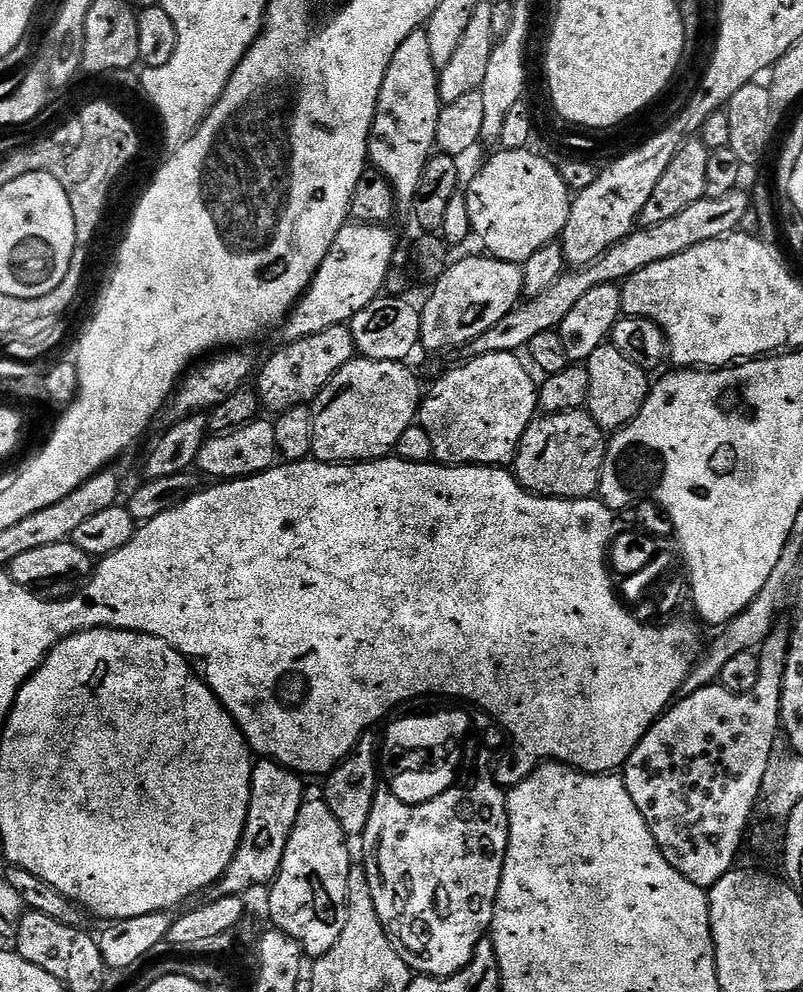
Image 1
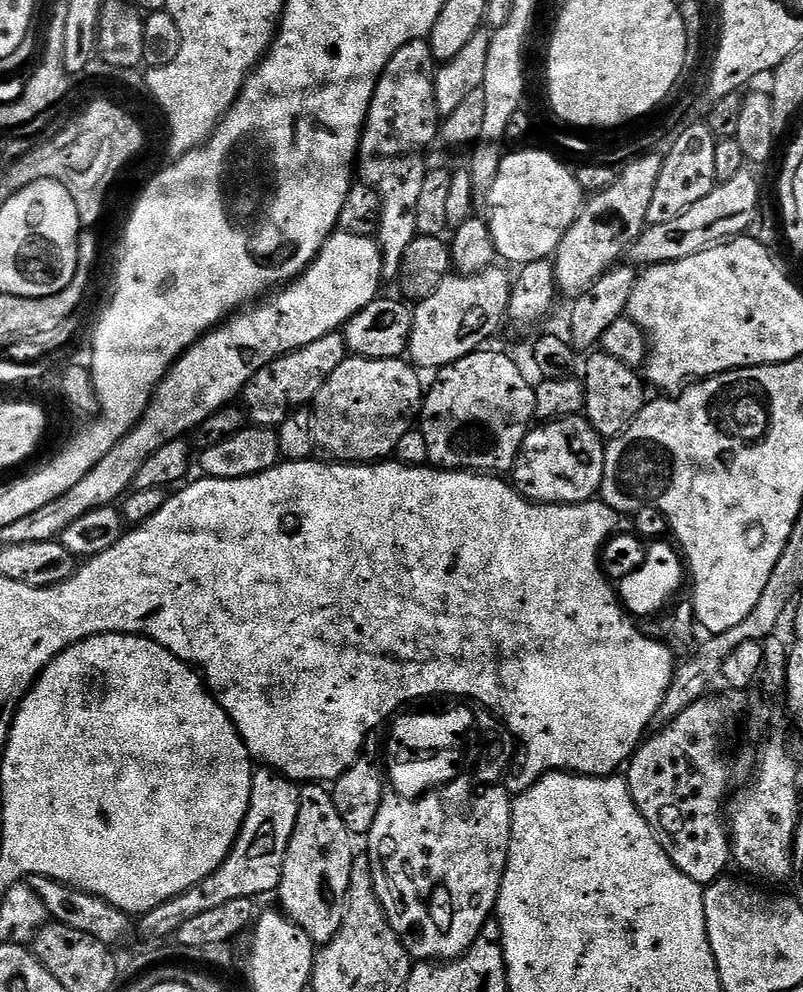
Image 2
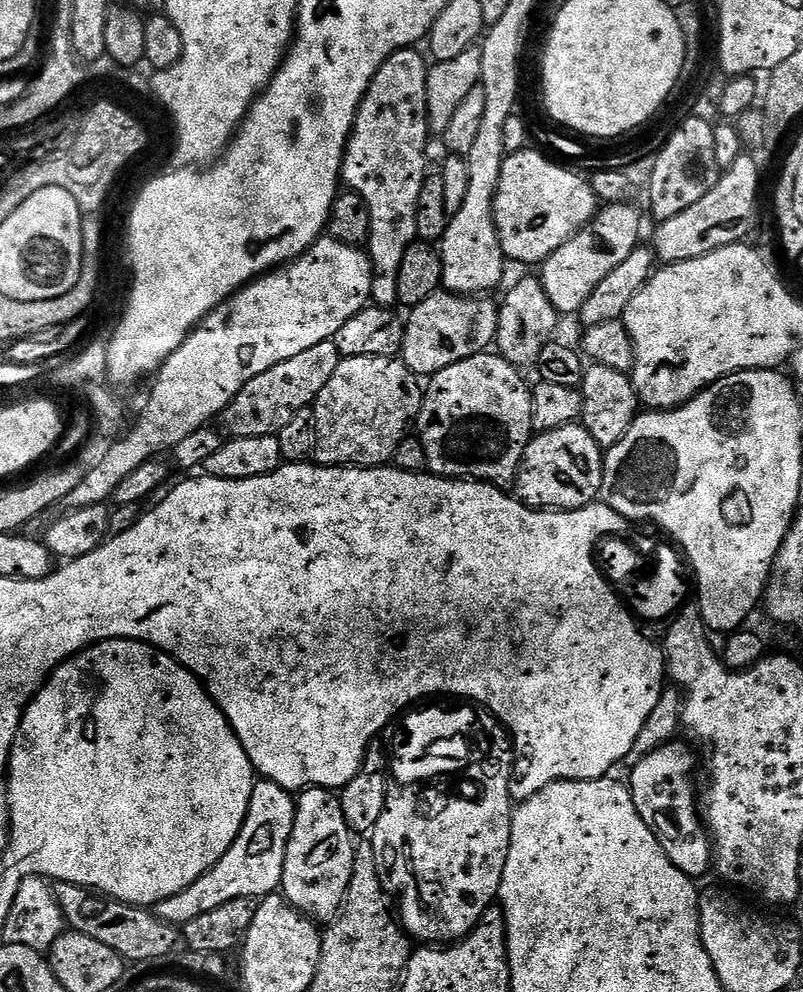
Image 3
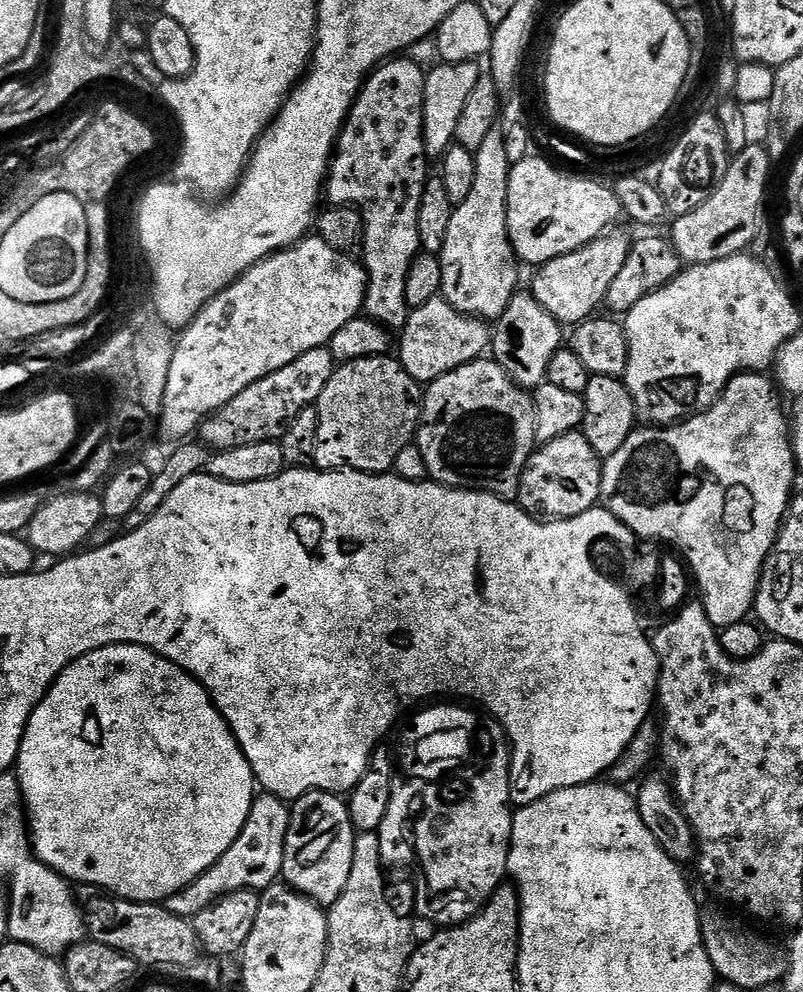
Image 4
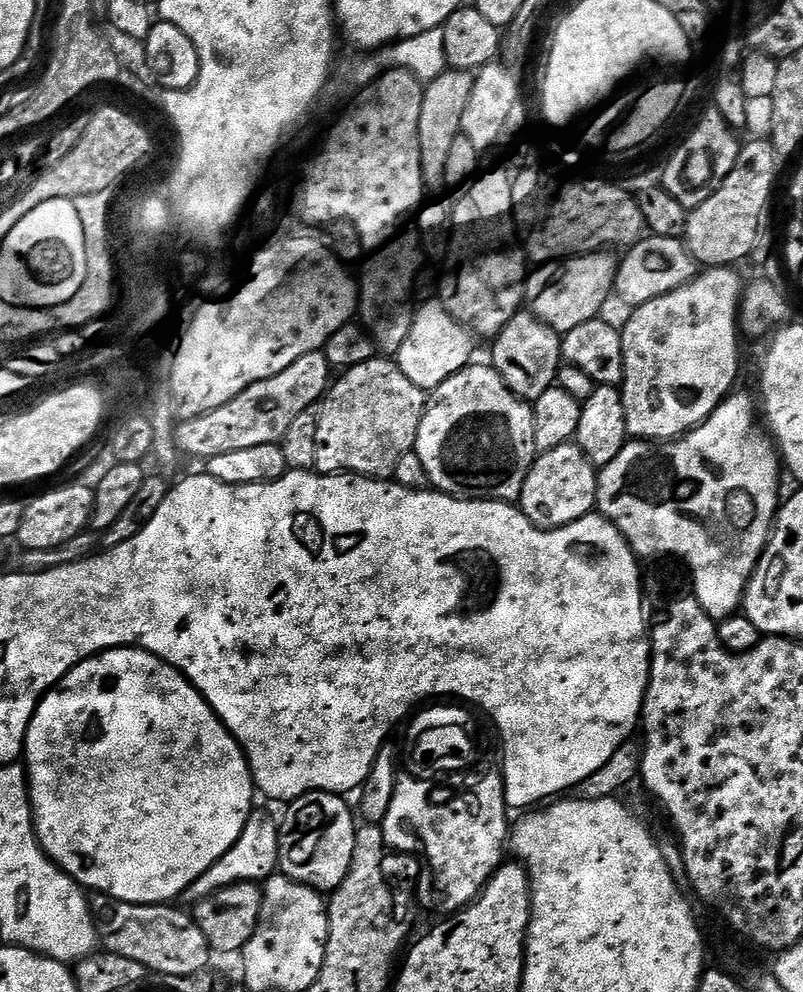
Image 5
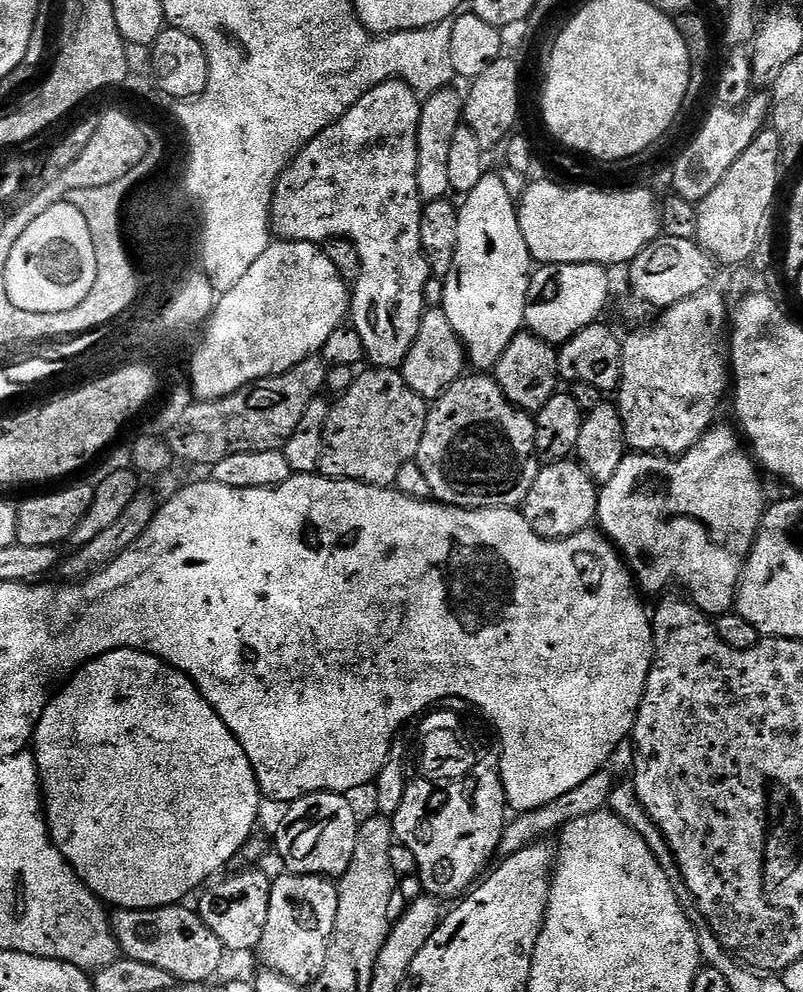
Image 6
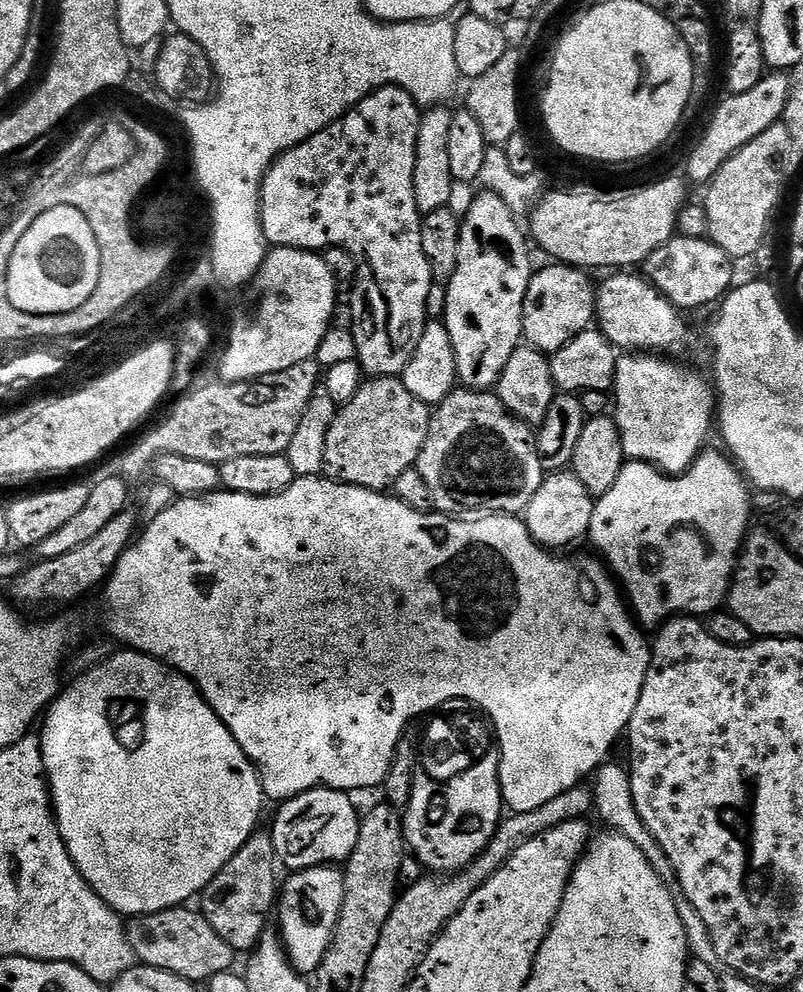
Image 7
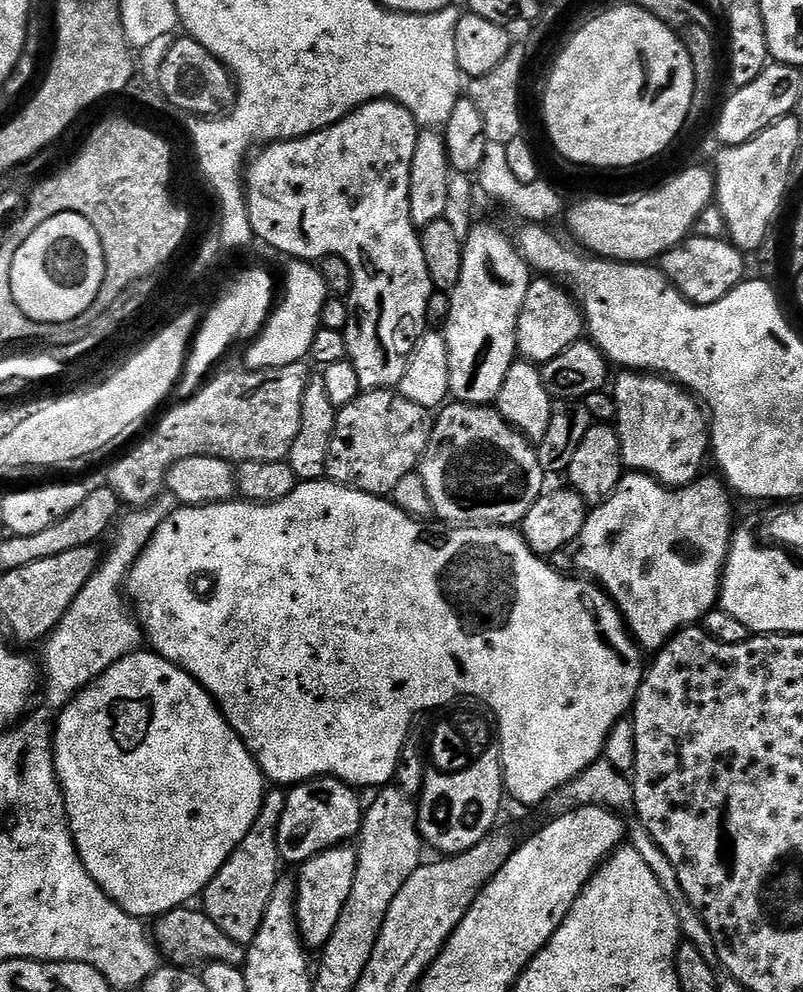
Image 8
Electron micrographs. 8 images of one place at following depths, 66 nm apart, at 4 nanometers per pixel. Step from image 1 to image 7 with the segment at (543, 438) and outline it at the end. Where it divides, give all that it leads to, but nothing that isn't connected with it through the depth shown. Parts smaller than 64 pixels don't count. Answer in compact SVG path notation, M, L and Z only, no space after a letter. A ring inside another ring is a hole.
M549 472L545 475L542 486L538 486L538 494L534 494L531 499L530 506L524 513L524 521L537 544L550 550L560 550L556 548L582 540L587 535L594 504L594 497L586 490L586 486L582 486L575 472Z

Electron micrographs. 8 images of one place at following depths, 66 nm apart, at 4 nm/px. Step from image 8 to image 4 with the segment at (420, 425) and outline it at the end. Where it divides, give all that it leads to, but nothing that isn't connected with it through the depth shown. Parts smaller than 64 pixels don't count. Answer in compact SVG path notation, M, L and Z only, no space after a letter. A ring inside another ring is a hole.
M391 355L341 363L314 405L318 414L315 467L388 474L394 458L416 439L422 411L422 386Z

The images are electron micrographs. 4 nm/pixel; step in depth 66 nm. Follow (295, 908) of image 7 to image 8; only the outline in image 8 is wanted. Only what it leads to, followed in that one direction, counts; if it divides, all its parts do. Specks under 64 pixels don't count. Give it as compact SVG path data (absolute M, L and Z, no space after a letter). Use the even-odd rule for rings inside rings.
M352 846L327 848L322 854L299 865L300 876L295 877L296 925L300 928L301 940L309 949L323 949L330 934L334 934L334 926L338 926L342 906L346 906L346 898L350 898L350 886L354 886L355 869L356 848Z

